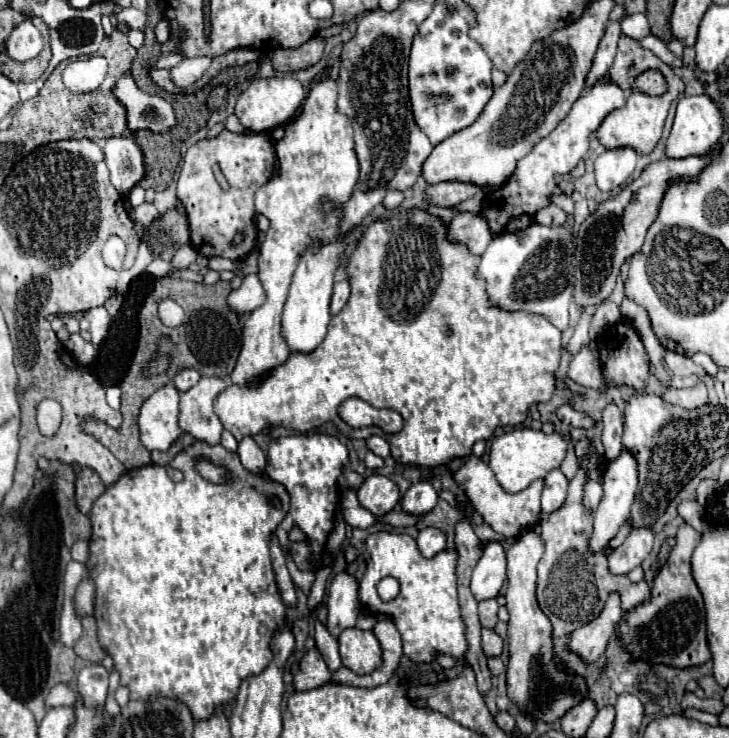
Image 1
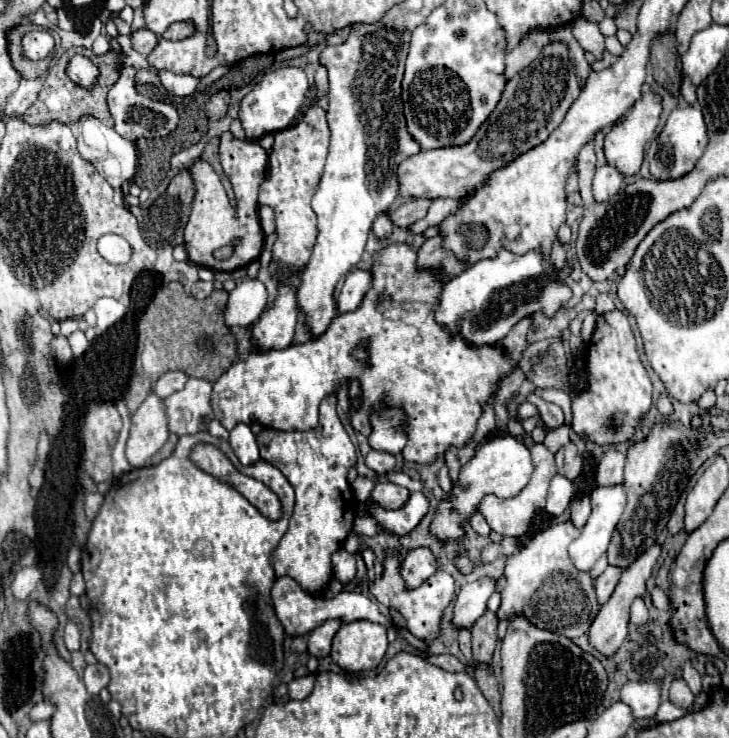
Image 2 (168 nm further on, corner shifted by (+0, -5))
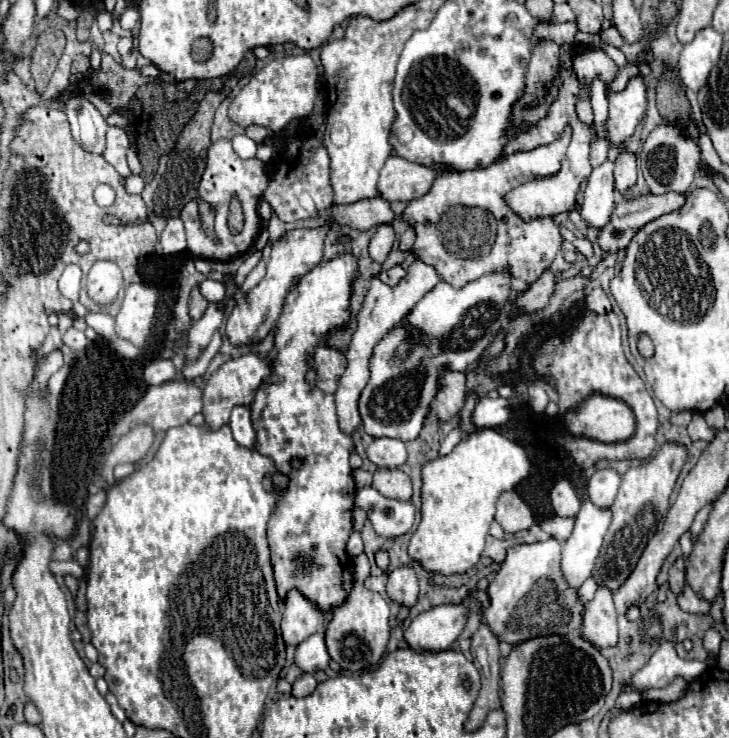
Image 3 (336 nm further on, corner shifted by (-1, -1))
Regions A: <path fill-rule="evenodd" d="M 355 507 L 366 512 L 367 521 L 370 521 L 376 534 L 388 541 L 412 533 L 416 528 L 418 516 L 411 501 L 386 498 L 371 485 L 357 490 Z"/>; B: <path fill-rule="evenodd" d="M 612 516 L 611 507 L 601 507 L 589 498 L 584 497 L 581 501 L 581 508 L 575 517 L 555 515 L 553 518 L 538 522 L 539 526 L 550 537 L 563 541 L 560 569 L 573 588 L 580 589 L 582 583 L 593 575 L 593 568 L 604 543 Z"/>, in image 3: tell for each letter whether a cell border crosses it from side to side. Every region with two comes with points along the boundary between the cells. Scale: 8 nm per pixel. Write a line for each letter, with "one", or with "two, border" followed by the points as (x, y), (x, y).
A: one
B: two, border (575, 517), (571, 532), (563, 541)

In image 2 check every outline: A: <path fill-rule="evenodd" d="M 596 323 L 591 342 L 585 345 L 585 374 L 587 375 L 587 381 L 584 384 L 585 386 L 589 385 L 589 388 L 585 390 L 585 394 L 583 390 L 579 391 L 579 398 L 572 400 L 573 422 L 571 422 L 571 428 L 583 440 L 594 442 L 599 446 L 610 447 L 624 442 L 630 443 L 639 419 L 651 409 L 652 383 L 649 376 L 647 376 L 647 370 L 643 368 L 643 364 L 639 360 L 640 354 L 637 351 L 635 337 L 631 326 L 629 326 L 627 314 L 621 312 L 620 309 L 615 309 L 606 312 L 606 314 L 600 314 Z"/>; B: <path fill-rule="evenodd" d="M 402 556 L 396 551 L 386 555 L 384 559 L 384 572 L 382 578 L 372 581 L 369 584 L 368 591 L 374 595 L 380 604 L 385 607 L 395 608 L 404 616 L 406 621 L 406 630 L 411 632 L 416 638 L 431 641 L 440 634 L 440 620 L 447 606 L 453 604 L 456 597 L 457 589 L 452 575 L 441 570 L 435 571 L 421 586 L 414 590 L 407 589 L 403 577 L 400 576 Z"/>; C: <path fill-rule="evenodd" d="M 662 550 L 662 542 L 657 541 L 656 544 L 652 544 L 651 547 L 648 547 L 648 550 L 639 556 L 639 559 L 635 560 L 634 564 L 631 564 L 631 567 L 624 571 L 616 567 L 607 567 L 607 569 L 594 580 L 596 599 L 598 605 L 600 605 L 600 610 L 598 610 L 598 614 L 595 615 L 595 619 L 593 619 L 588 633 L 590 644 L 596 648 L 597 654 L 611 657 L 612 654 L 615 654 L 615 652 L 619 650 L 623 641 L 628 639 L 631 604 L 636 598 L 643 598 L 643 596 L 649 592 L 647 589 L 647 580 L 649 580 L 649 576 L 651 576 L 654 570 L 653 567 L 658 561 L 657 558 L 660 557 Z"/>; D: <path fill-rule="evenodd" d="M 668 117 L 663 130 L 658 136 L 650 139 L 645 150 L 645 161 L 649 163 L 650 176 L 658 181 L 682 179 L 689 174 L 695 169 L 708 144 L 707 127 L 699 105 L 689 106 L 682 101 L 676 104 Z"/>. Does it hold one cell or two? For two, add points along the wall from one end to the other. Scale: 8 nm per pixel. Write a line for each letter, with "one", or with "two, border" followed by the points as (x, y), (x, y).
A: one
B: one
C: two, border (622, 571), (612, 593), (600, 605)
D: one

